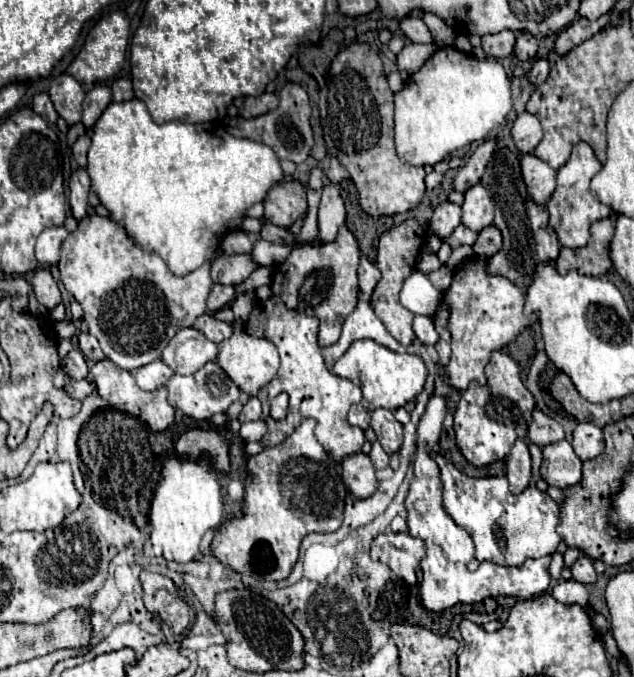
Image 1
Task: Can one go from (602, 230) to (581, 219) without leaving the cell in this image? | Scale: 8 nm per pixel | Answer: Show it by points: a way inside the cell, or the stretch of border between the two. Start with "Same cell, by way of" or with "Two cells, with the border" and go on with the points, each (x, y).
Two cells, with the border (563, 247), (571, 248), (572, 250), (583, 248), (590, 239), (591, 225), (598, 220), (611, 218)

